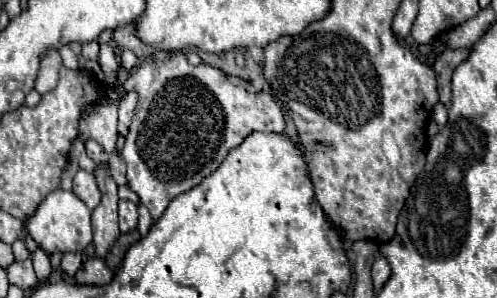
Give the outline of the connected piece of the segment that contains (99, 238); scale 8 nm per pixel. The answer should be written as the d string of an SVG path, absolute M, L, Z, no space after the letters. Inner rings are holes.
M107 170L95 172L97 184L101 188L101 204L91 212L93 222L93 244L95 244L95 256L105 258L113 246L113 242L119 238L119 216L117 216L117 184L109 176Z

